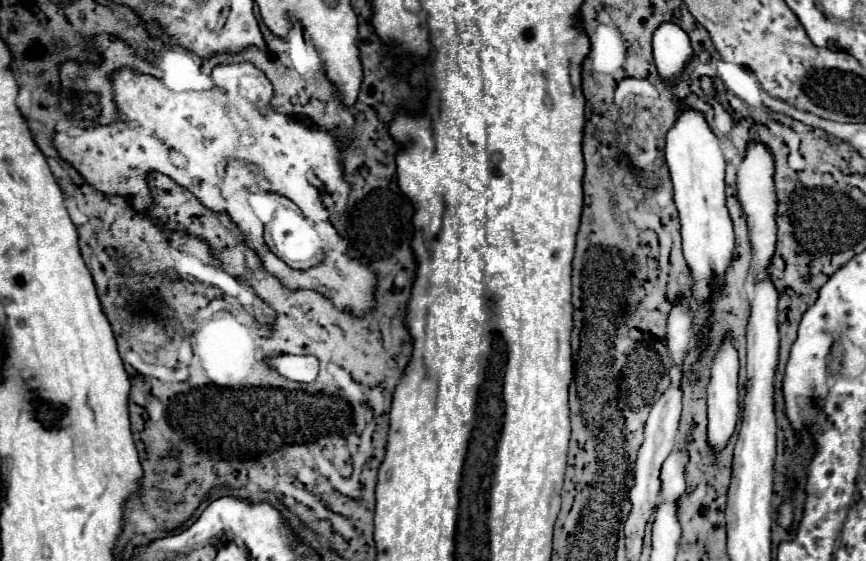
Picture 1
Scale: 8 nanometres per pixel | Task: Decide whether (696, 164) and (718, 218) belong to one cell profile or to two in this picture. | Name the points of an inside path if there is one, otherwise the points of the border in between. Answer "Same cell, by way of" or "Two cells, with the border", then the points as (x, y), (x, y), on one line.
Same cell, by way of (702, 211)

